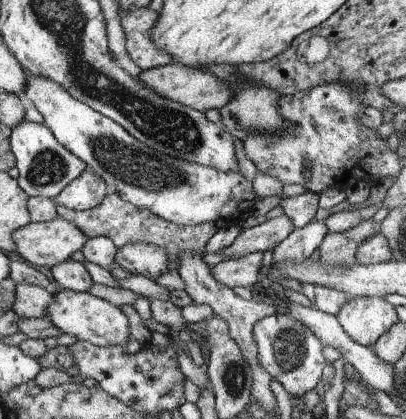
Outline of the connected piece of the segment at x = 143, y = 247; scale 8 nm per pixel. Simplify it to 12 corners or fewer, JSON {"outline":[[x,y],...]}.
{"outline":[[155,243],[119,247],[114,262],[152,281],[169,272],[167,251]]}

